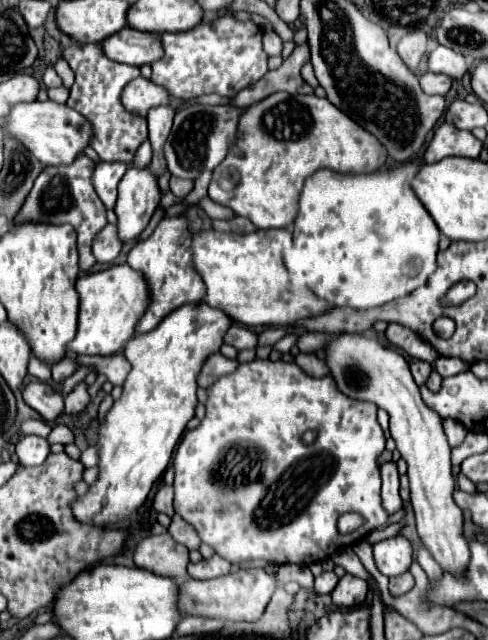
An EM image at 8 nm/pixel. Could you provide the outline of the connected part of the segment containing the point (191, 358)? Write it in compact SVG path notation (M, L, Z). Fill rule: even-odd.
M206 303L196 307L180 307L180 311L172 311L166 315L156 331L136 335L124 351L124 357L130 361L132 371L124 383L124 393L118 401L114 401L112 409L106 413L104 421L98 427L96 437L96 451L98 451L98 477L94 483L88 485L88 493L72 499L72 515L92 527L120 527L124 525L146 501L154 481L164 473L168 467L174 447L178 445L186 423L194 417L196 399L196 377L204 363L204 359L216 353L222 345L222 337L232 325L232 319L220 311L212 309Z

